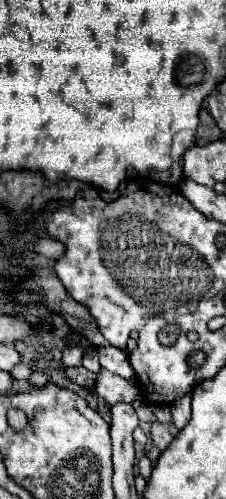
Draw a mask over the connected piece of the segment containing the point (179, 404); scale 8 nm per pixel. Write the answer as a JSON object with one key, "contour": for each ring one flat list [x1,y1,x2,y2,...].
{"contour":[[186,394,186,396,182,396,180,400,176,400,176,402,172,404,172,418,174,418,174,424,178,424,180,430,182,430,182,428,188,424,188,420,190,420,190,414,192,414,190,402,192,402,192,396]]}

